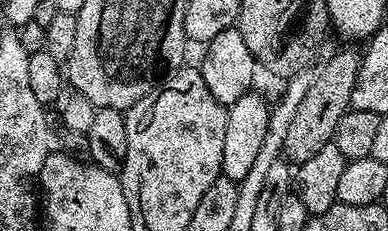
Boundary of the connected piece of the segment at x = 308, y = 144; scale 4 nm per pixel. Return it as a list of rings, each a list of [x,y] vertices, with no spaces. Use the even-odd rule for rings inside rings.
[[[358,50],[339,51],[316,73],[315,80],[307,83],[307,92],[301,106],[293,121],[289,121],[289,129],[285,132],[282,154],[288,164],[298,165],[309,161],[309,157],[315,156],[334,140],[337,121],[341,121],[343,114],[351,107],[351,94],[353,85],[357,85],[360,58]]]

